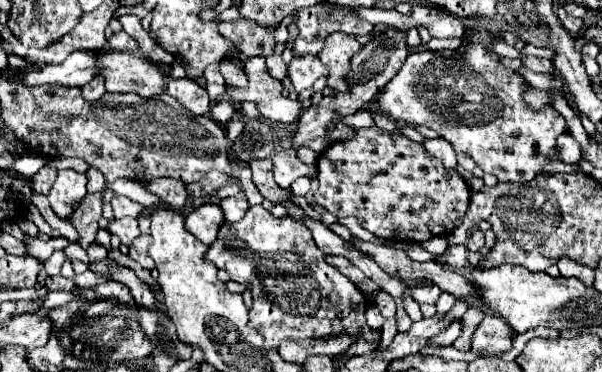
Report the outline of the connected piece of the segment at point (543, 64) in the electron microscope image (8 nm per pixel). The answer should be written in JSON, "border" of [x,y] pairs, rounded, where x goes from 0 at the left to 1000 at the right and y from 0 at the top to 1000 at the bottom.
{"border":[[[865,148],[865,164],[869,164],[869,175],[872,175],[875,185],[882,185],[882,191],[889,191],[889,196],[915,196],[915,191],[922,191],[922,185],[919,185],[919,169],[909,164],[909,159]]]}

